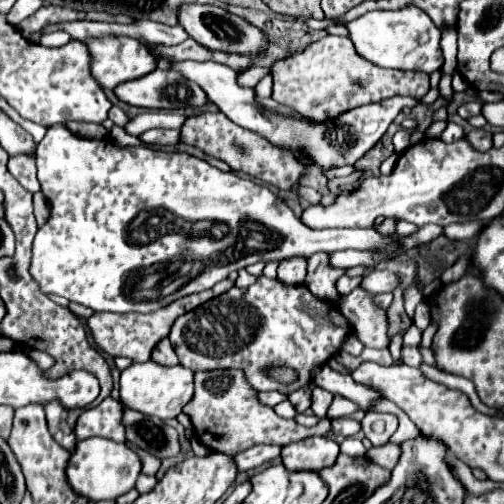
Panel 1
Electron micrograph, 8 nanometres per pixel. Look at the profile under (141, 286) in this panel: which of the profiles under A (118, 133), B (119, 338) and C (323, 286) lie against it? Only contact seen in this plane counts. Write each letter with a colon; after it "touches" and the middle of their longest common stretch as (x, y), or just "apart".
A: touches (123, 146)
B: touches (165, 305)
C: touches (318, 252)

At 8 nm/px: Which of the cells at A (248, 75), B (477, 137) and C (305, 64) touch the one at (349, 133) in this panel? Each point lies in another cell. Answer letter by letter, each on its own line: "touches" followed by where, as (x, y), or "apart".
A: touches (242, 85)
B: apart
C: touches (357, 106)

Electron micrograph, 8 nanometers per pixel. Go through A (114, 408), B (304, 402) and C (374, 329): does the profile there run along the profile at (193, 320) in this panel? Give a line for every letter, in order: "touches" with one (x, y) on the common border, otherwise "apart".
A: apart
B: touches (300, 387)
C: touches (345, 316)

